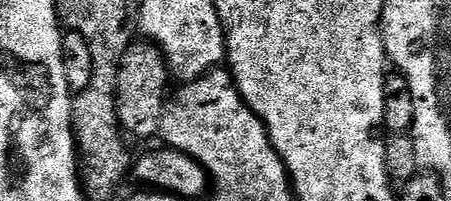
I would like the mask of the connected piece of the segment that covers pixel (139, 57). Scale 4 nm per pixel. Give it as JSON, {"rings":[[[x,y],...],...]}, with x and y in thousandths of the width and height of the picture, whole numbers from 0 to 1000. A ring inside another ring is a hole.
{"rings":[[[335,209],[319,219],[286,214],[275,244],[275,284],[266,299],[266,343],[257,358],[257,562],[266,592],[266,632],[286,682],[293,677],[339,677],[348,672],[355,627],[355,572],[364,562],[368,473],[364,453],[373,438],[377,403],[377,343],[364,313],[364,279],[353,239]]]}

